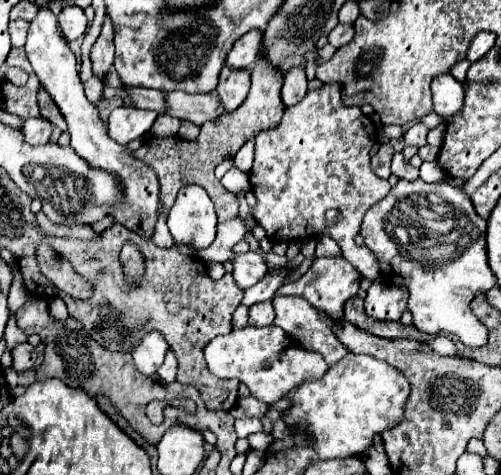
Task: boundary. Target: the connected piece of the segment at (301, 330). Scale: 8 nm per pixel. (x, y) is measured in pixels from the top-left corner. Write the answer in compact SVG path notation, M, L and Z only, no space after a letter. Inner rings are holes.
M276 296L272 304L276 310L274 324L306 350L320 352L328 366L348 354L344 344L340 344L332 330L316 318L316 310L302 296Z

